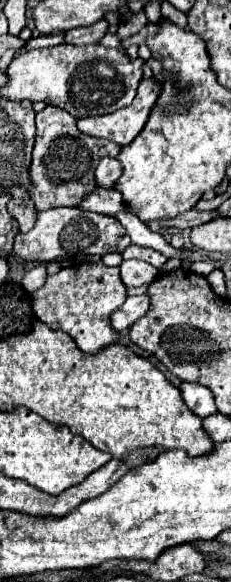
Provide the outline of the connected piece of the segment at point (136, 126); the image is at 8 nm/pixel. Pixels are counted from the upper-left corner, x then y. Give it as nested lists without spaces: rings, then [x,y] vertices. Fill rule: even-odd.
[[[143,79],[137,89],[137,97],[133,99],[129,107],[119,109],[109,115],[79,119],[77,123],[79,131],[91,137],[97,137],[97,139],[113,141],[121,147],[129,145],[137,137],[137,133],[143,129],[151,113],[151,107],[157,99],[159,87],[161,85],[155,79]]]

